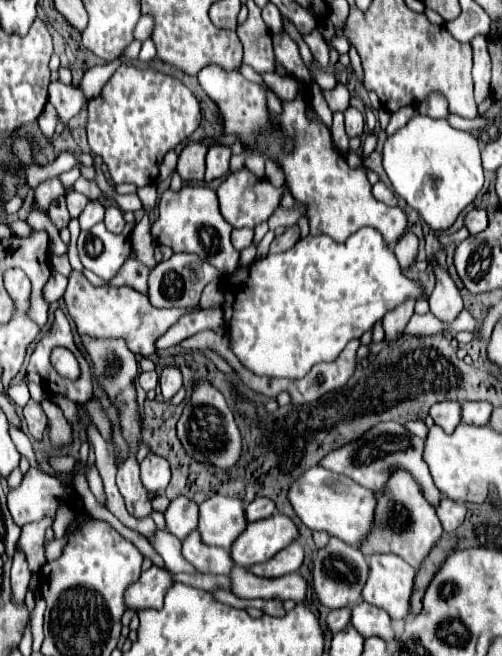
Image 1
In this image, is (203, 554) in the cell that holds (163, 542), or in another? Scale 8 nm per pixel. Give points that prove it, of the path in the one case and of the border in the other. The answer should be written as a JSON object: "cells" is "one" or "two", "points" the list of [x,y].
{"cells":"two","points":[[182,542],[180,554],[182,555],[182,558],[186,559],[186,562],[188,562],[190,566],[193,566],[196,569],[196,572]]}

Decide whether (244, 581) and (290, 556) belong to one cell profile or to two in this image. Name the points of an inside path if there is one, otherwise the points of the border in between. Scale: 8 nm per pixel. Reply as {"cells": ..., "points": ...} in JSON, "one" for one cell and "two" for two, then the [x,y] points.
{"cells":"two","points":[[250,568],[251,573],[258,575],[260,578],[275,578],[281,577],[281,575],[288,575],[291,573],[298,572]]}

